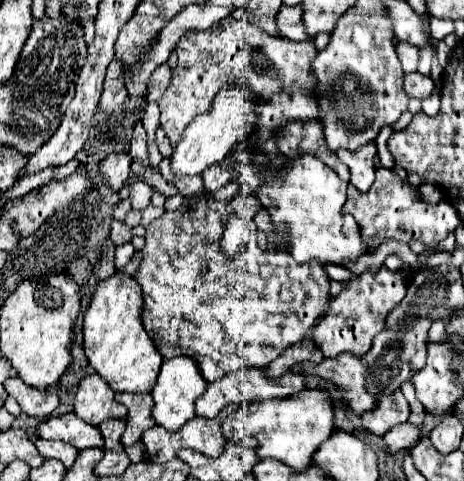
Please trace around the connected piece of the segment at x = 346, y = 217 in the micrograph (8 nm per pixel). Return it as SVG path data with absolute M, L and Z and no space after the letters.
M303 155L297 161L289 161L291 167L287 167L287 175L281 181L275 183L267 183L257 191L257 197L261 201L263 207L267 207L267 211L271 213L273 225L277 229L277 247L283 247L281 243L281 235L285 233L287 225L289 225L289 233L291 233L291 255L295 257L297 263L309 263L311 259L321 261L321 263L337 263L341 265L345 259L359 259L363 253L367 253L367 245L359 233L359 225L355 223L355 219L349 213L343 213L343 203L345 203L345 191L347 191L347 183L343 183L339 179L339 175L325 163L321 163L319 159L315 159L313 155Z

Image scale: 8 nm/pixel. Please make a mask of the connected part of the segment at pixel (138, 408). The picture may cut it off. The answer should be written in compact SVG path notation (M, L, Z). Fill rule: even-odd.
M115 393L115 399L119 403L123 403L127 409L129 409L129 415L127 415L127 429L121 437L121 443L123 445L133 445L141 439L143 431L153 427L155 425L155 419L151 415L153 411L153 399L149 393L145 395L131 395L131 393Z

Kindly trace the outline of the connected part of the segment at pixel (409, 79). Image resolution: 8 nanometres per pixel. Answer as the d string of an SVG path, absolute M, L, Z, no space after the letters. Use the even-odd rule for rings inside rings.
M405 73L403 87L405 87L407 95L411 95L411 97L427 97L433 91L435 83L431 77L425 77L421 73Z

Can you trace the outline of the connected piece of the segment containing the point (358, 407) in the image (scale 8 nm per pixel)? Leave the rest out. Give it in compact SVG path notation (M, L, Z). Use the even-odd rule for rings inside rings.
M341 353L307 369L309 373L321 375L331 383L341 385L345 389L345 399L349 401L355 413L363 413L375 407L375 399L365 385L367 363L363 363L363 357L357 357L353 353Z

